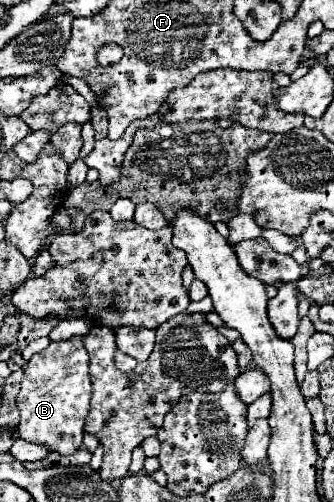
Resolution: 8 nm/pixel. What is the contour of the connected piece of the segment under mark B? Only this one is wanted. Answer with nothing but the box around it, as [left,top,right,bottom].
[16,336,90,456]

